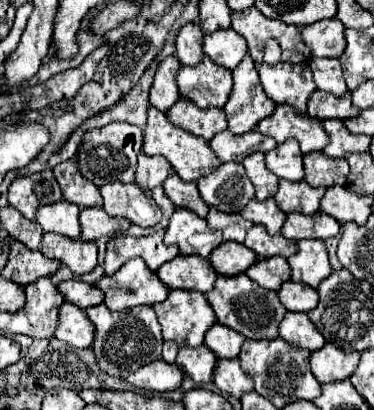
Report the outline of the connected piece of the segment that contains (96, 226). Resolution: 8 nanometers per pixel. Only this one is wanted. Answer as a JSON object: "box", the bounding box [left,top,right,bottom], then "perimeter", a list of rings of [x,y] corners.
{"box":[79,206,129,240],"perimeter":[[[101,206],[83,208],[79,214],[81,224],[81,240],[97,240],[99,236],[113,236],[117,232],[127,230],[129,222],[125,218],[111,218]]]}

